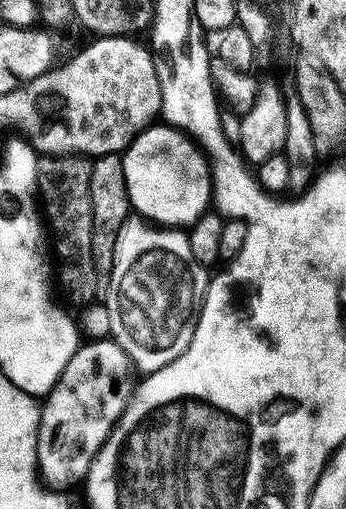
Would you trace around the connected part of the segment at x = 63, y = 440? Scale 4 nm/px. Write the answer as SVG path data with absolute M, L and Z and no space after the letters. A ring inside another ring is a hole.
M115 339L80 343L39 410L39 474L52 489L63 490L66 484L75 484L78 480L80 483L86 477L93 458L135 393L136 383L135 364Z

